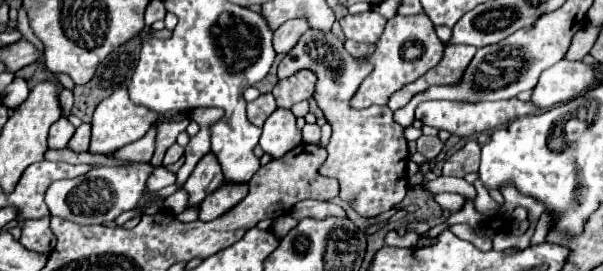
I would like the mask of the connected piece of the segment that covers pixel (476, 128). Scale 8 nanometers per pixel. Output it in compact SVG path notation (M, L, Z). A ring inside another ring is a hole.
M518 98L512 100L500 100L500 102L450 102L450 100L430 100L430 102L420 102L416 106L416 120L422 120L426 126L434 126L438 130L448 130L454 136L472 136L480 134L484 130L496 128L506 124L508 120L526 116L536 112L536 106L532 102L520 102Z

